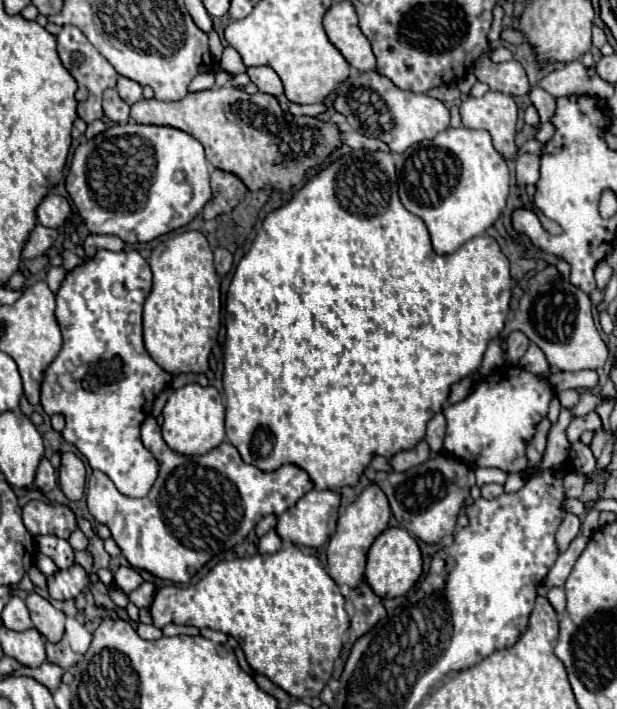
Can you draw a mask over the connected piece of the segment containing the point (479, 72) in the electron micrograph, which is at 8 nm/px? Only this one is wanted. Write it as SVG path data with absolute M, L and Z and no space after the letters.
M482 57L474 65L474 75L478 81L488 83L492 91L504 93L504 95L524 95L530 91L528 77L518 61L506 61L506 63L490 63L488 57Z

